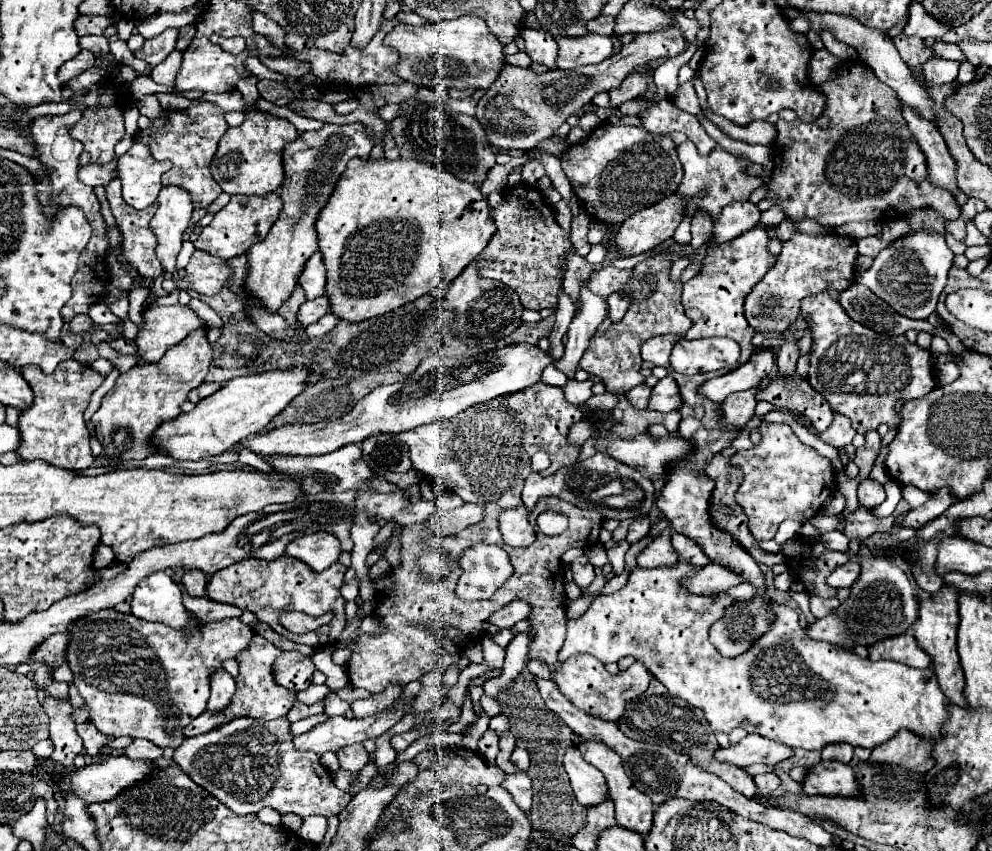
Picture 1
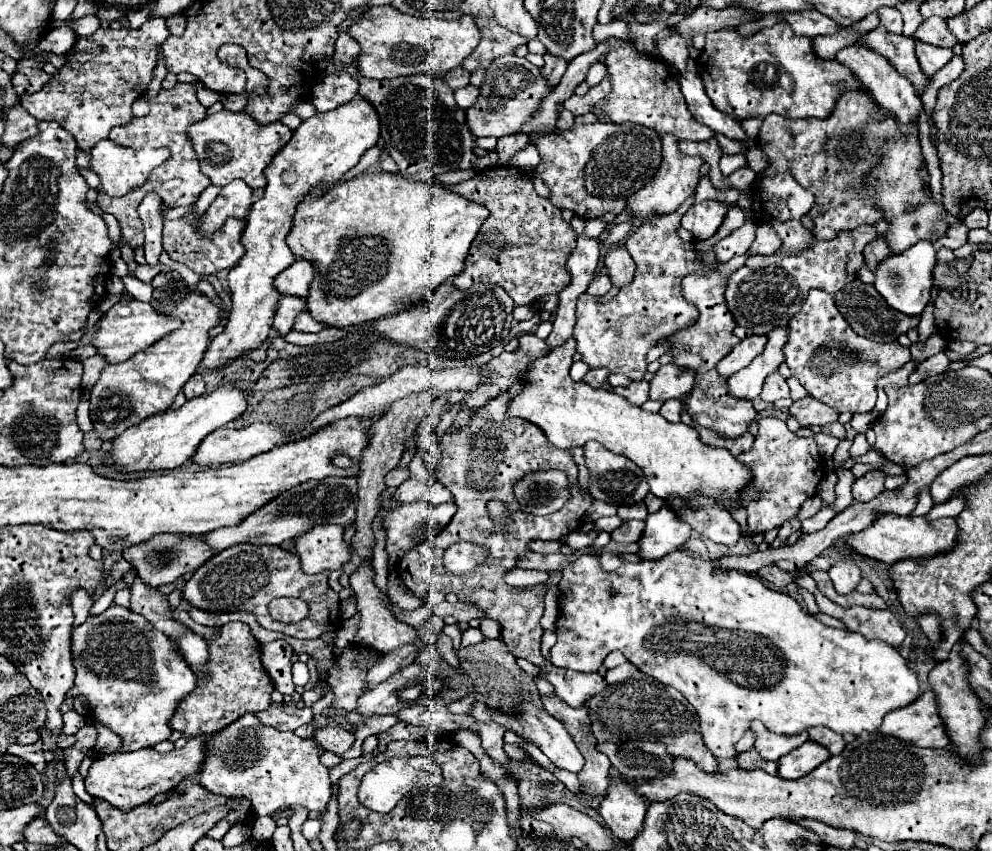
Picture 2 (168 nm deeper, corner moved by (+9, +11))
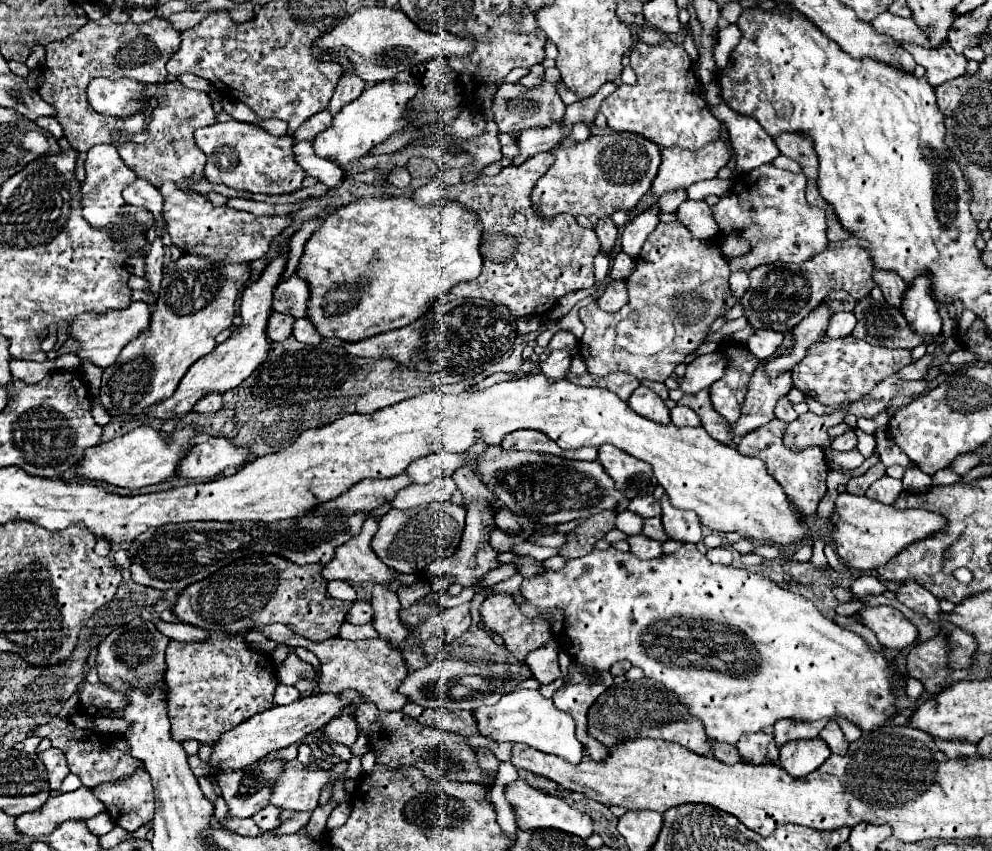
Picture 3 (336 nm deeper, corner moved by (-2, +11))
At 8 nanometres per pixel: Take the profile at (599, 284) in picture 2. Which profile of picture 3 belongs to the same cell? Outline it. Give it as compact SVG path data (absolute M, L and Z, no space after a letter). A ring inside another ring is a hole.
M612 281L606 285L602 297L598 299L598 307L606 313L620 311L628 303L628 291L624 281Z

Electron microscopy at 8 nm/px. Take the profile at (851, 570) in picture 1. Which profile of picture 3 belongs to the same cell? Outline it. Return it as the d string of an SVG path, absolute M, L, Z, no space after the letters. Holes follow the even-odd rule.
M862 575L852 581L850 591L858 597L870 597L870 595L882 595L886 591L886 585L874 575Z

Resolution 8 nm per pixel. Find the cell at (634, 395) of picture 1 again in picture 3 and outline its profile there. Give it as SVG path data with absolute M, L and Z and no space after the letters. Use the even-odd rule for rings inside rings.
M636 387L632 397L628 399L628 405L642 417L650 419L650 421L656 421L656 423L670 423L670 413L668 413L668 407L664 405L664 401L652 391L652 389L646 389L646 387Z

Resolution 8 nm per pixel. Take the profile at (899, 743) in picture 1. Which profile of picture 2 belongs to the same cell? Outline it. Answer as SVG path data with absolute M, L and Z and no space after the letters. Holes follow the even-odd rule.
M933 691L923 693L915 703L899 711L887 713L887 719L883 719L883 727L879 727L879 733L915 743L917 747L941 749L949 745L945 727L939 721Z

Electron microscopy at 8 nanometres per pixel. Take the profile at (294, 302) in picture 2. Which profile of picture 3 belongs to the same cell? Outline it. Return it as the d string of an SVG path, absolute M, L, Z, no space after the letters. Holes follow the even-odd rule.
M272 313L270 319L268 319L268 327L266 327L266 337L274 343L278 341L284 341L292 335L292 323L294 323L294 317L290 315L282 315L282 313Z

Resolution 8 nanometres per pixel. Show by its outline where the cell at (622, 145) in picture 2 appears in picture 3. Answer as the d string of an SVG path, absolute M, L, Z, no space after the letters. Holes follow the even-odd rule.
M636 133L592 135L584 143L562 139L552 149L554 165L538 179L530 201L540 217L556 217L562 213L608 217L614 211L632 211L638 199L650 189L658 167L660 149L652 141Z

